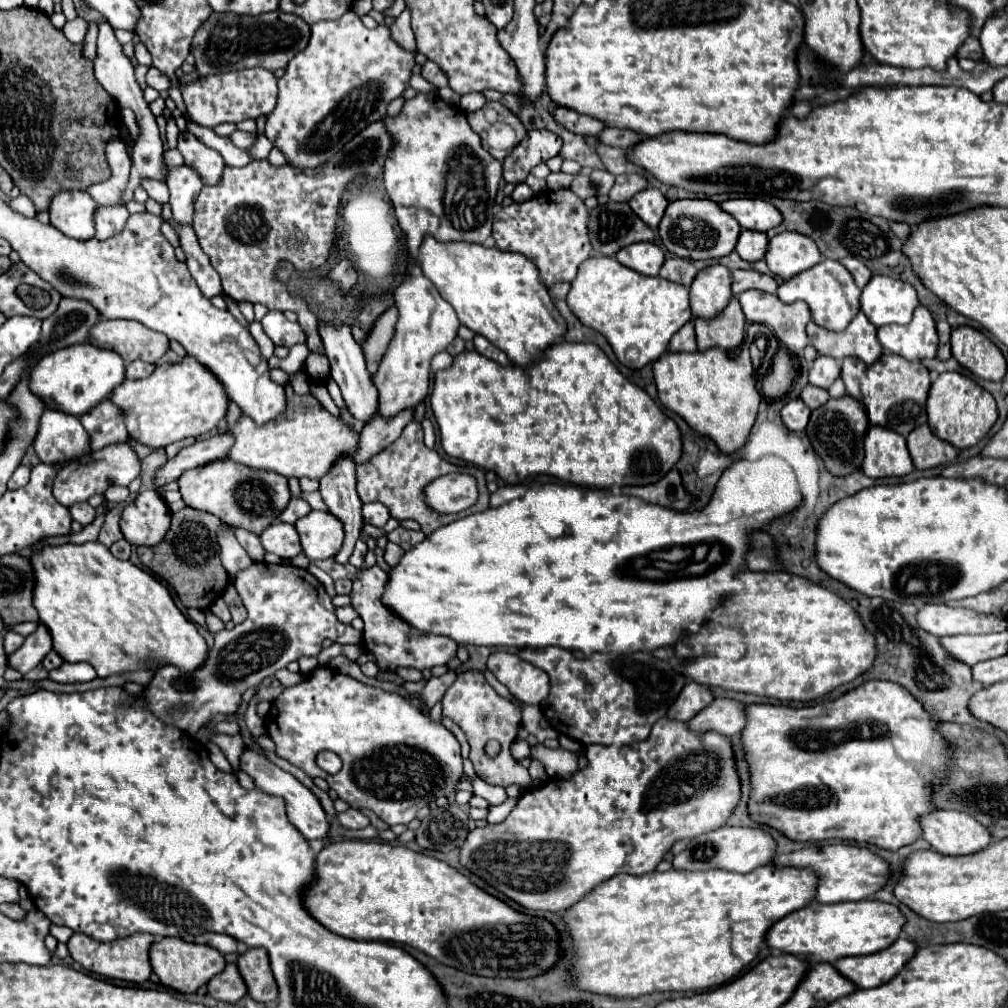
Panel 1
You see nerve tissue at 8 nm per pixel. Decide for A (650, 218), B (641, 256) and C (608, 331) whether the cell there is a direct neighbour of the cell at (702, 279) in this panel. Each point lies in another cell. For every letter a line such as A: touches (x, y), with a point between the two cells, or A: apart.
A: apart
B: apart
C: touches (689, 303)

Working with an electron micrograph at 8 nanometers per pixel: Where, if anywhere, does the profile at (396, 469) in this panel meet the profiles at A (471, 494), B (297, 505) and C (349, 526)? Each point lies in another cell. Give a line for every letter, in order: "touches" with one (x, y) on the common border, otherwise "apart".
A: touches (447, 474)
B: apart
C: touches (355, 486)

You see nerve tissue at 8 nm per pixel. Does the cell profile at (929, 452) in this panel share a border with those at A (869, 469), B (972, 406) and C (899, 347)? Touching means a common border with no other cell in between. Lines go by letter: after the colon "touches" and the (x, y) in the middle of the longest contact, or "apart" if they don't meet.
A: touches (909, 453)
B: touches (941, 438)
C: apart

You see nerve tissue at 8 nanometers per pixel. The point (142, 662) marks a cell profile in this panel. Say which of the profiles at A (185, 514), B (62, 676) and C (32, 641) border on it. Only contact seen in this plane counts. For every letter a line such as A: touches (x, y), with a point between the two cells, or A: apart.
A: touches (153, 575)
B: touches (86, 662)
C: touches (50, 633)

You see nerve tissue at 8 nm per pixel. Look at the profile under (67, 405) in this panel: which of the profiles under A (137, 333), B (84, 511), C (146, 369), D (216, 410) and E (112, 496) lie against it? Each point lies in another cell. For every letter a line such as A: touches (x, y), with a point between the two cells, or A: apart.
A: touches (107, 349)
B: apart
C: touches (124, 370)
D: touches (117, 387)
E: apart

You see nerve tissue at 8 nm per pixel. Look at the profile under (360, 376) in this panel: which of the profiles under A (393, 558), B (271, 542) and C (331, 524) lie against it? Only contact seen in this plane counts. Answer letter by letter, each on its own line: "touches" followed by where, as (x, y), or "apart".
A: apart
B: apart
C: apart

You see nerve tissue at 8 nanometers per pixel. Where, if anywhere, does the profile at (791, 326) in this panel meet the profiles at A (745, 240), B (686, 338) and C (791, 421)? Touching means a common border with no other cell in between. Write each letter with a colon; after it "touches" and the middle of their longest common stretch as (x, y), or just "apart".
A: apart
B: apart
C: apart

